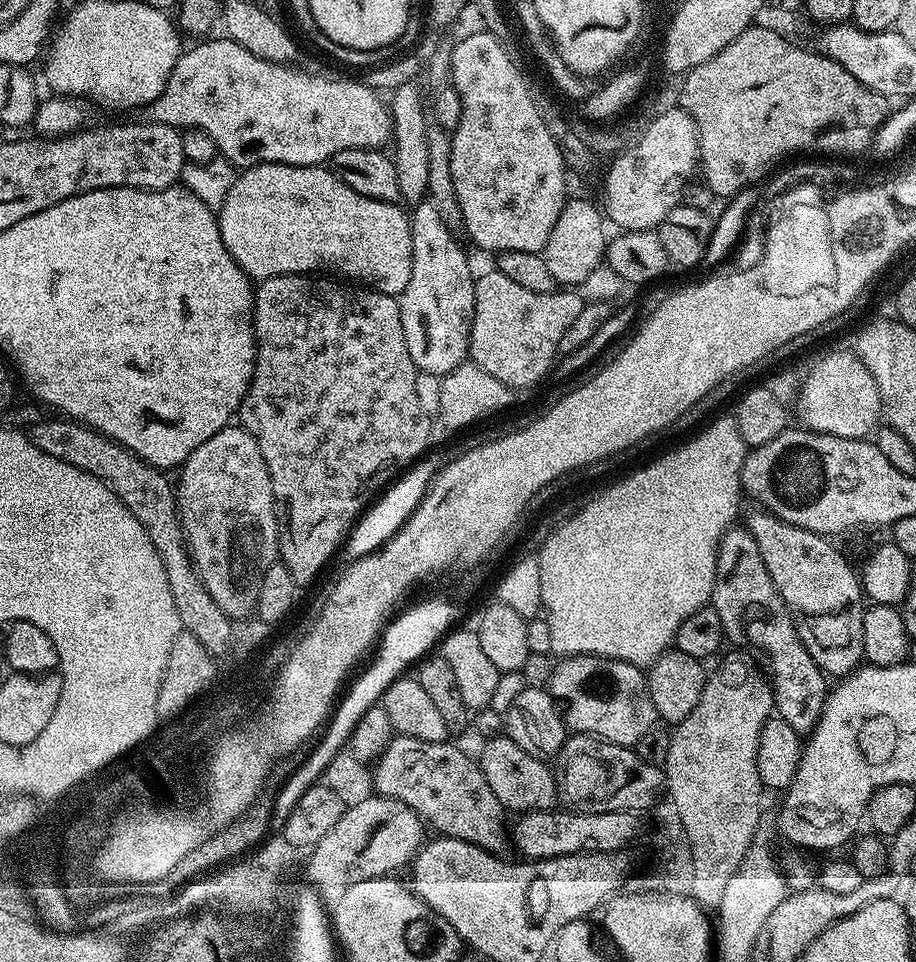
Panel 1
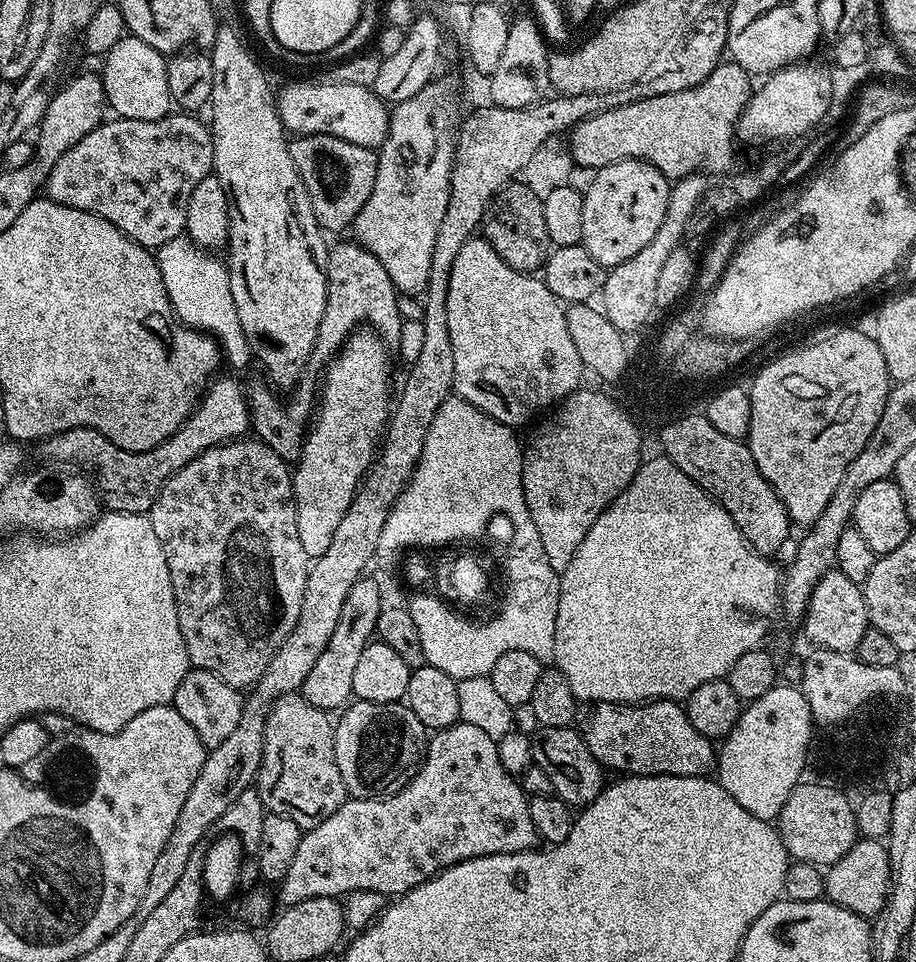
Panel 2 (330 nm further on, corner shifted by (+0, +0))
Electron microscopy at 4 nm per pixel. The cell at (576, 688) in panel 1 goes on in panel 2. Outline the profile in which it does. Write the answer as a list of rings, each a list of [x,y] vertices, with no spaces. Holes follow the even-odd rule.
[[[674,700],[643,704],[592,702],[579,713],[578,731],[590,754],[605,769],[629,776],[708,776],[718,755],[713,741],[690,726],[687,711]]]

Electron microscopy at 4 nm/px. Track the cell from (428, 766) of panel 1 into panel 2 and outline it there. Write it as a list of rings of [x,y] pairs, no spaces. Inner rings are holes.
[[[356,700],[349,703],[339,716],[340,721],[337,719],[334,724],[334,754],[349,797],[353,800],[382,800],[385,796],[401,792],[420,767],[430,739],[424,724],[418,722],[407,703],[371,704],[365,700]]]

